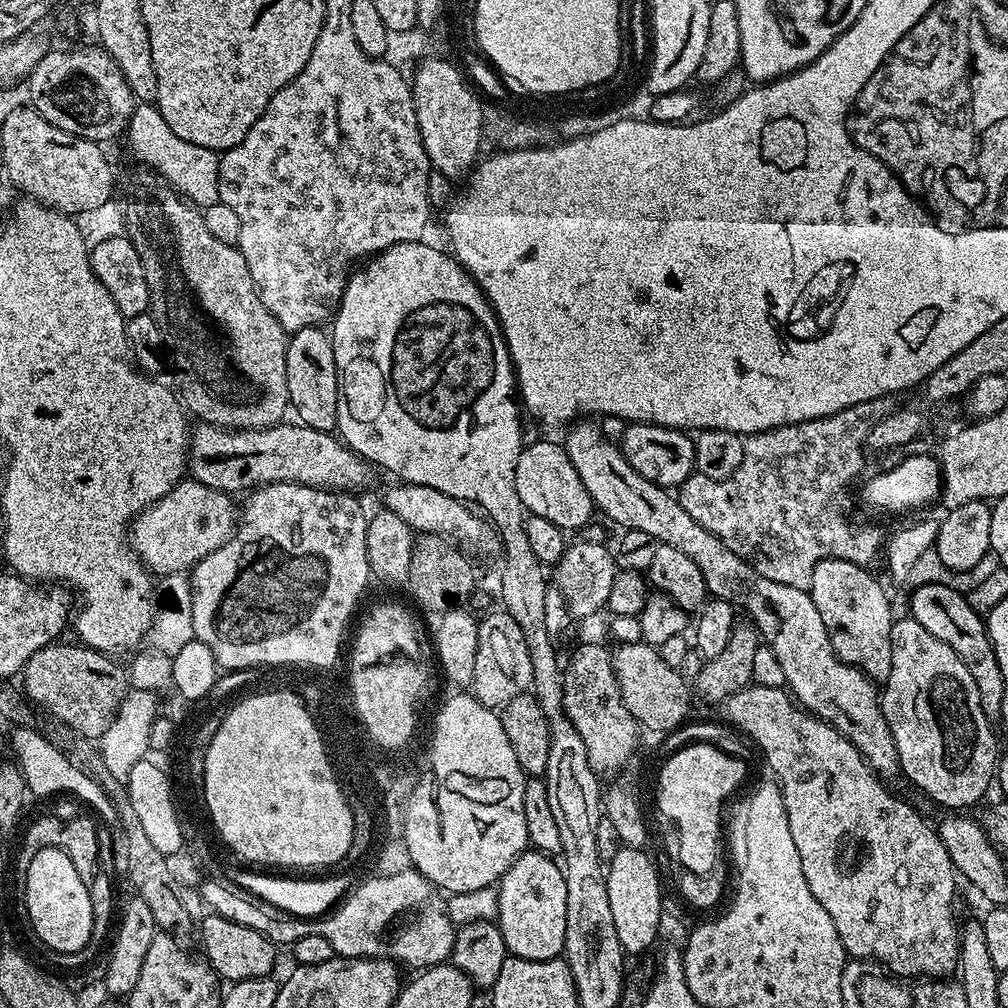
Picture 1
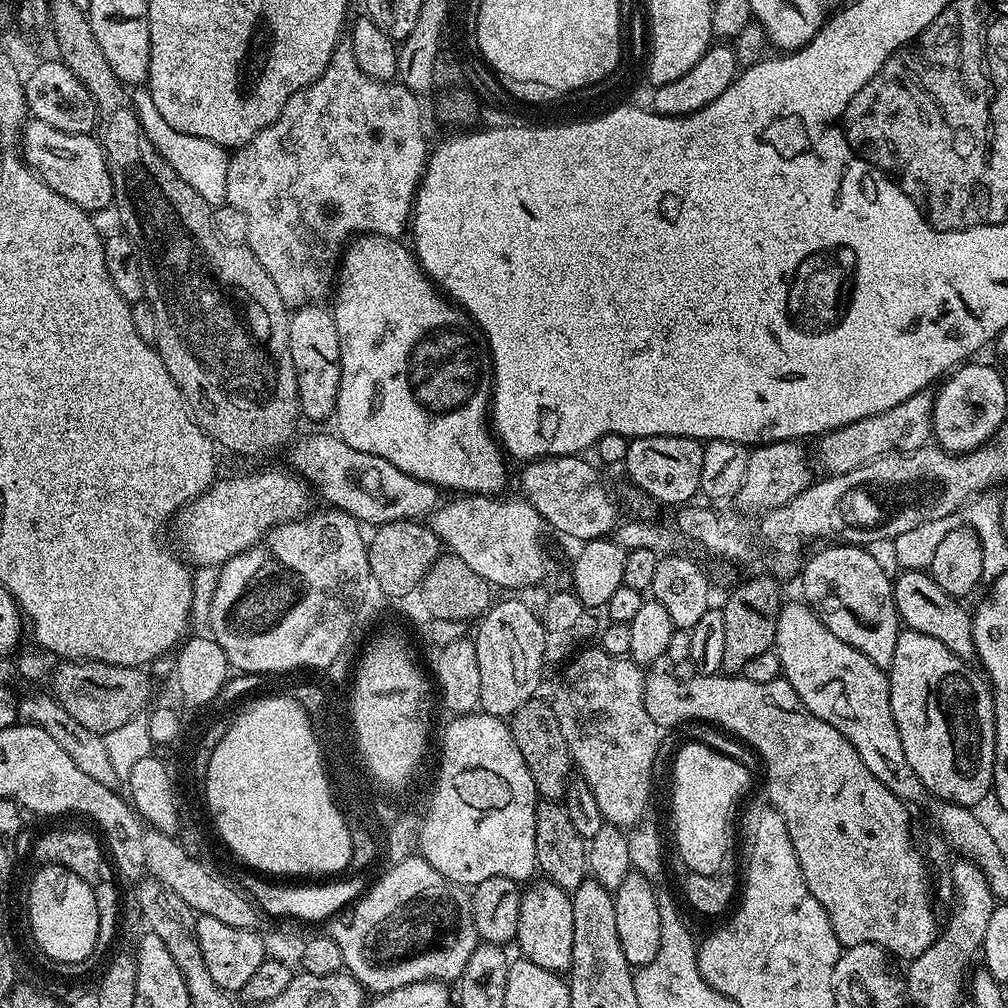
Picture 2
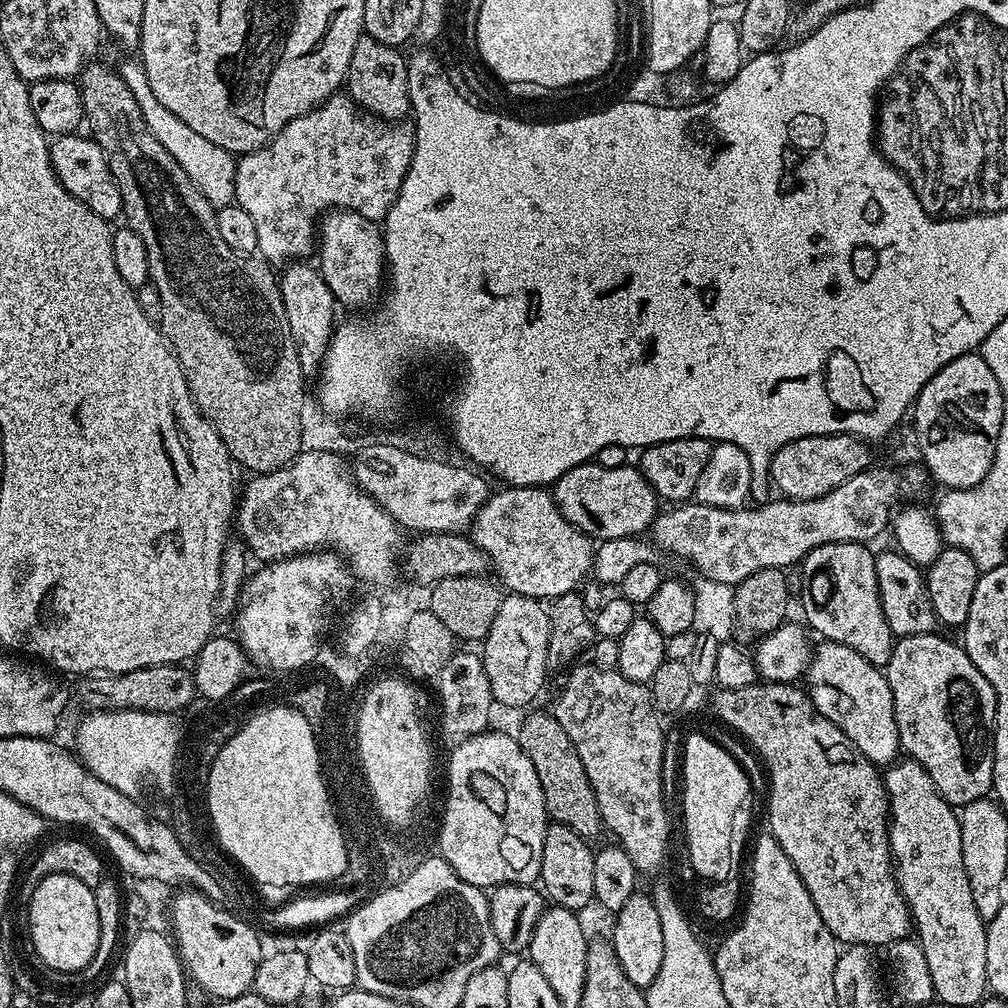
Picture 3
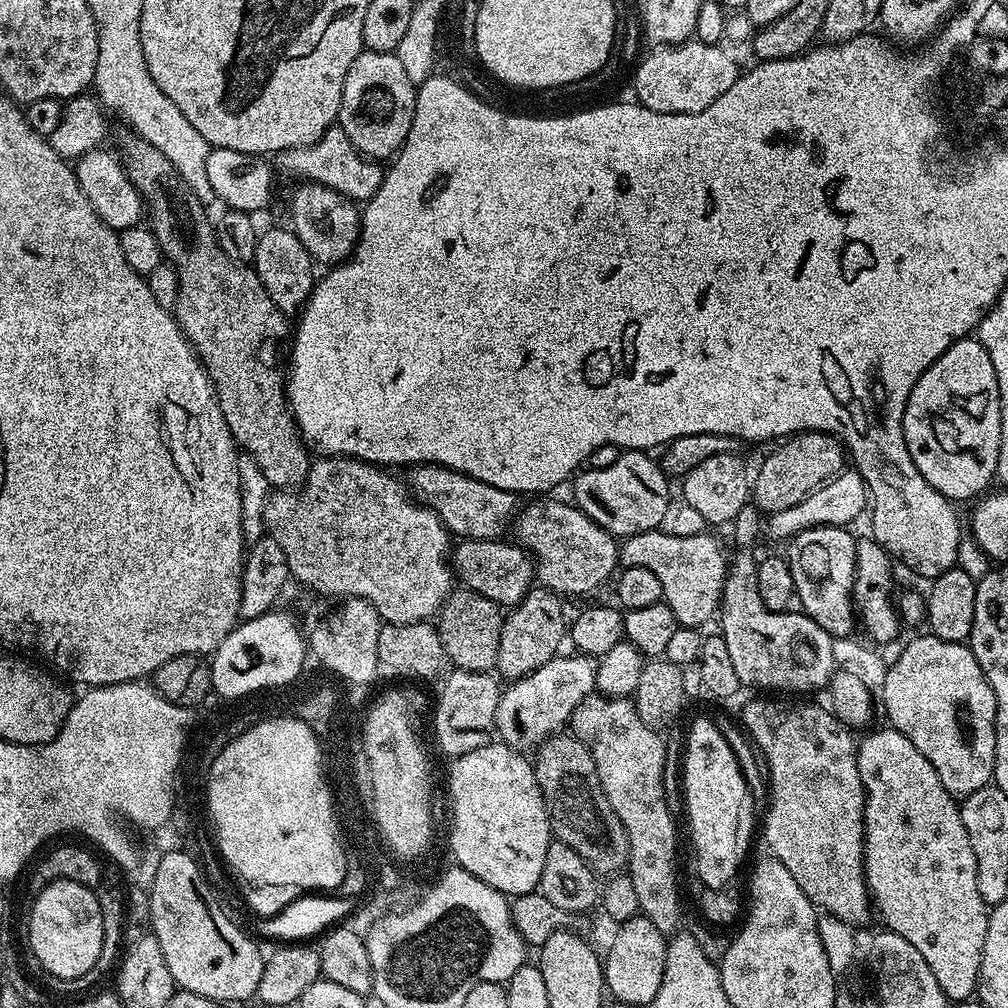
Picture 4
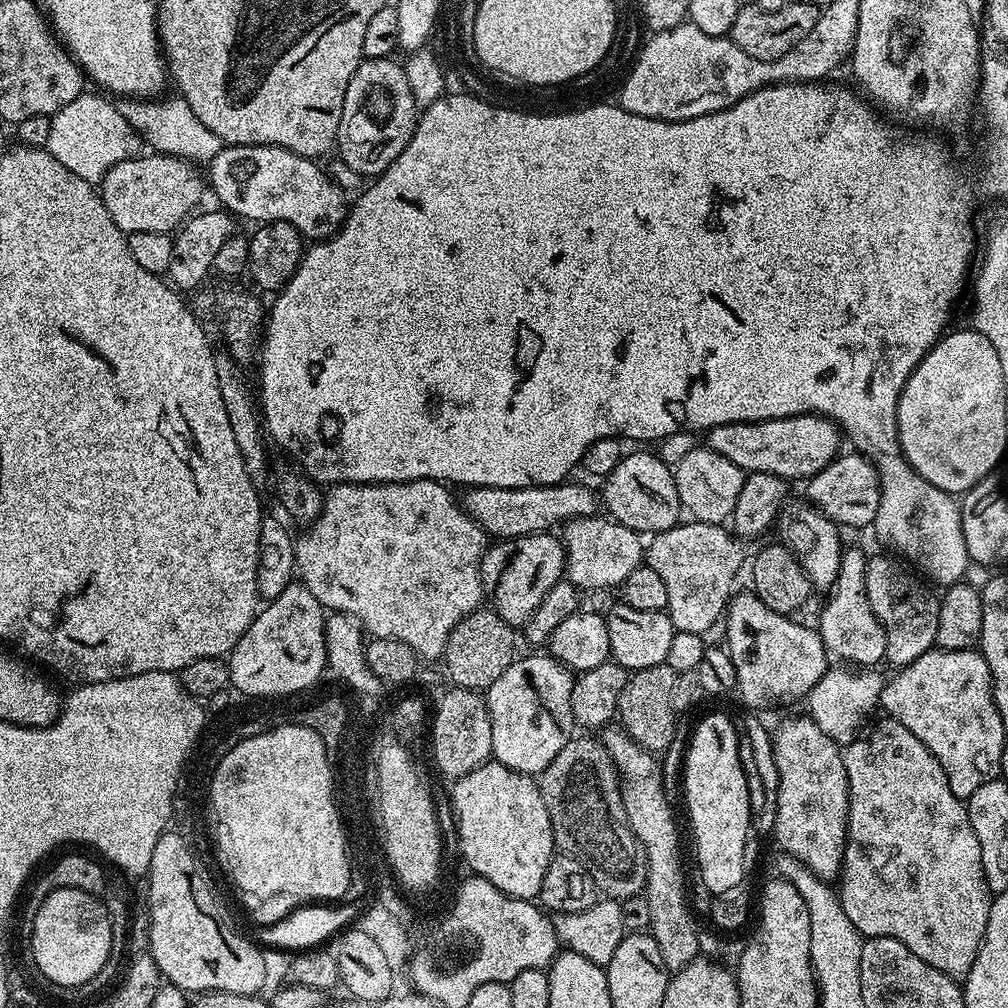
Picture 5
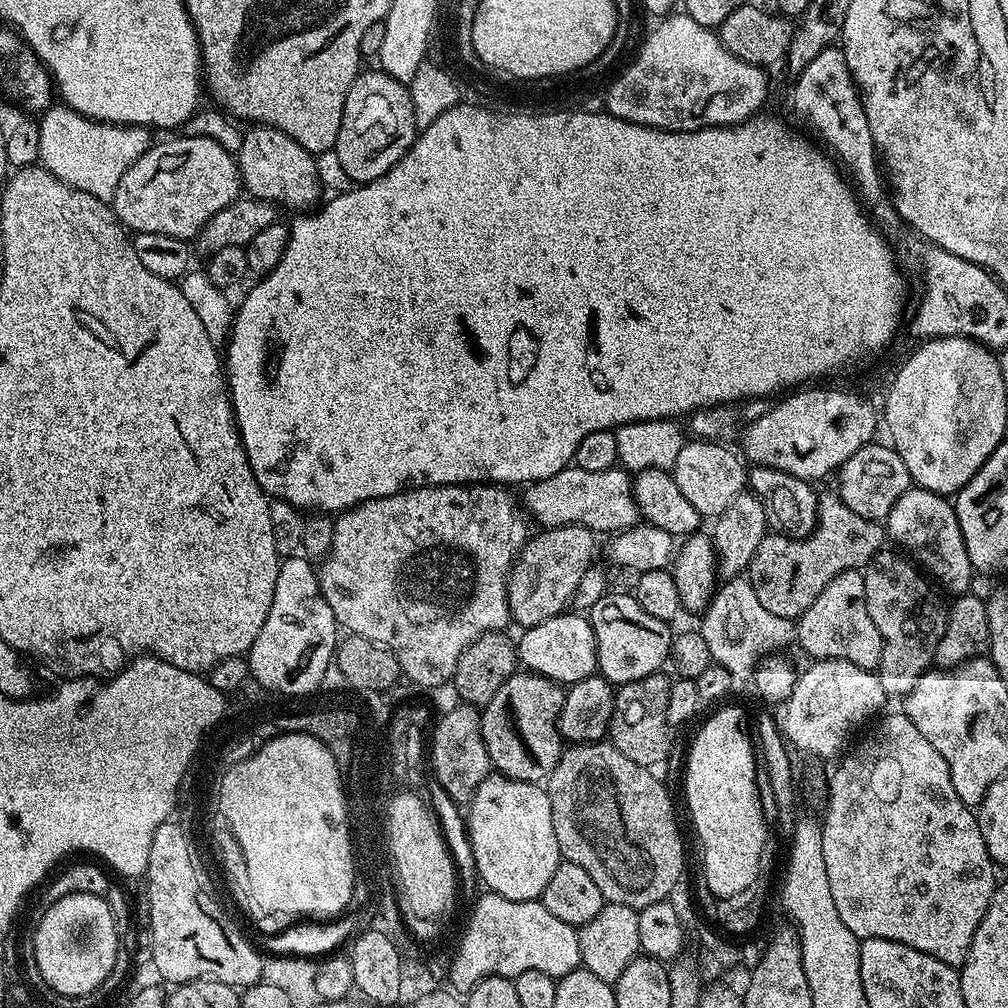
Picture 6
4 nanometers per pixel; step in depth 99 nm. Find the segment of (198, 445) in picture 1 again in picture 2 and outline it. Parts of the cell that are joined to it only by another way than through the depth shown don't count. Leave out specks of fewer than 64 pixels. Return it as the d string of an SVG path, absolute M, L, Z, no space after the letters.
M331 435L308 436L305 440L297 439L291 445L291 467L295 475L307 481L315 495L317 492L324 499L325 505L341 508L355 520L365 525L372 524L371 526L395 520L419 521L421 518L431 517L436 511L442 500L436 485L398 470L394 462L386 462L386 458L378 458L378 454L354 450L354 446L346 446L339 435Z

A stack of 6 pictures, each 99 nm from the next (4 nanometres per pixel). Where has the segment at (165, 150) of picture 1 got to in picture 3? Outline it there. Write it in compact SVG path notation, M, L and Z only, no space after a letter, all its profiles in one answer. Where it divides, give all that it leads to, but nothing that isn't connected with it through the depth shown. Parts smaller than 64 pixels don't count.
M135 59L132 60L126 61L121 68L118 68L118 75L126 82L130 94L134 94L134 102L138 102L138 110L142 110L142 118L146 126L150 126L150 134L154 134L154 138L158 138L158 142L162 142L162 146L170 150L174 162L178 162L178 166L186 170L190 182L198 186L200 193L212 203L213 208L225 208L226 205L233 203L236 198L234 178L237 157L233 153L222 150L222 146L214 146L214 142L202 138L202 134L198 134L195 130L190 130L190 126L186 126L182 118L170 114L170 110L166 110L166 106L162 106L162 102L154 98L154 90L150 90L144 65Z

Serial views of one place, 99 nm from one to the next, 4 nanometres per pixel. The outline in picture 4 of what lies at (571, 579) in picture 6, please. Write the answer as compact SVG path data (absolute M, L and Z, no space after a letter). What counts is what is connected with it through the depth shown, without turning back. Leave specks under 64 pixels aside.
M497 538L490 539L461 539L453 547L450 562L453 569L460 575L461 583L473 592L490 598L502 608L512 608L527 596L535 577L535 563L533 557L524 551L517 543L506 542Z

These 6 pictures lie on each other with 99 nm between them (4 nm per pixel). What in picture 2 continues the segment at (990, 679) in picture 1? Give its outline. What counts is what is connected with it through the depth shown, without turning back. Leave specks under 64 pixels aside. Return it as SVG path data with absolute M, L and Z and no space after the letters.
M901 571L895 577L892 596L896 600L896 613L900 616L900 623L905 629L921 632L930 638L938 638L938 642L942 642L942 646L946 646L946 650L950 650L958 658L971 661L976 654L974 646L974 630L972 629L972 612L964 609L959 599L950 594L946 594L946 590L942 590L942 586L938 586L938 582L934 582L931 575L927 571Z

